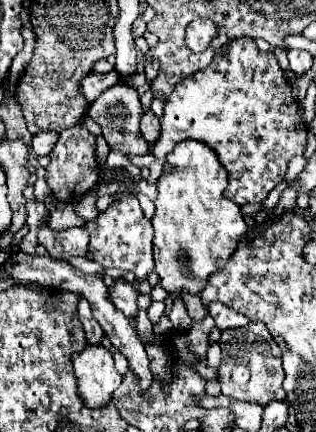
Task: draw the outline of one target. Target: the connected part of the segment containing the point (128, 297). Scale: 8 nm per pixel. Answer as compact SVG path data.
M117 277L115 283L109 287L109 293L111 293L113 305L121 309L125 317L133 319L135 313L139 311L137 309L137 295L139 295L137 289L131 283L127 283L123 277Z

